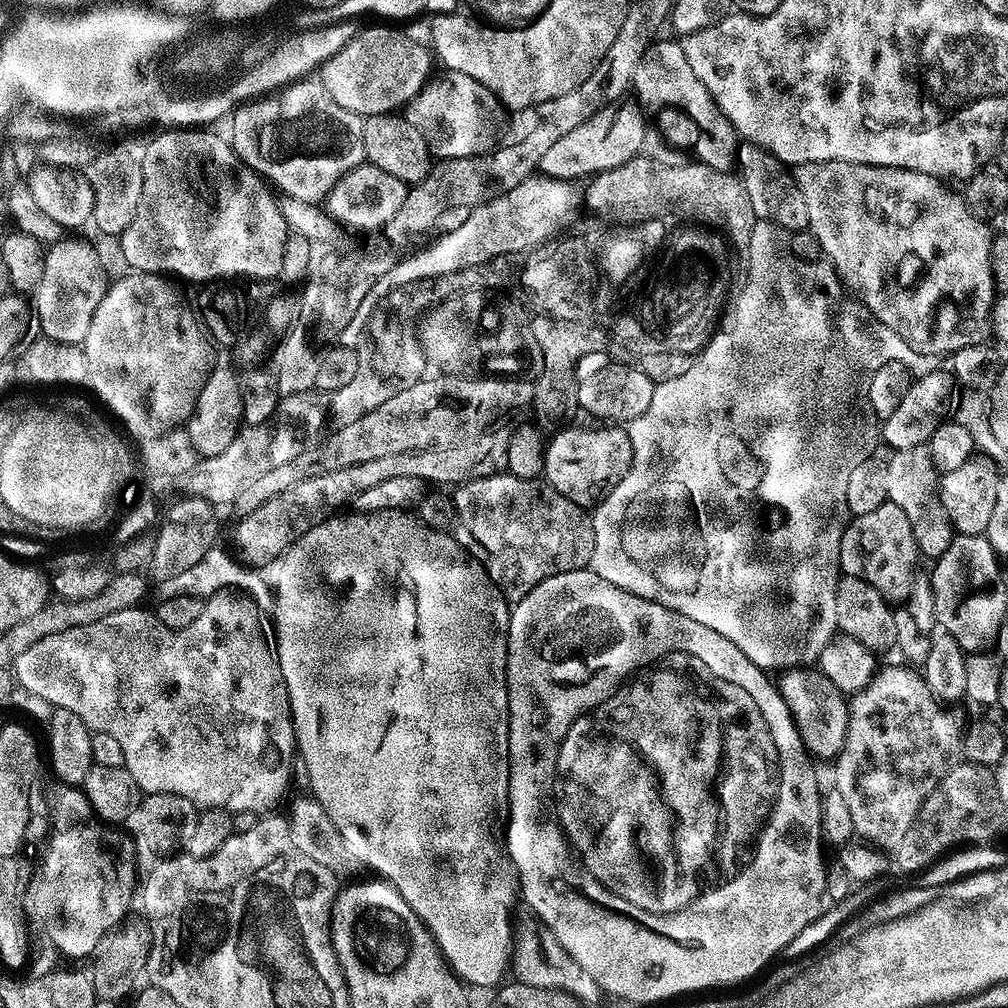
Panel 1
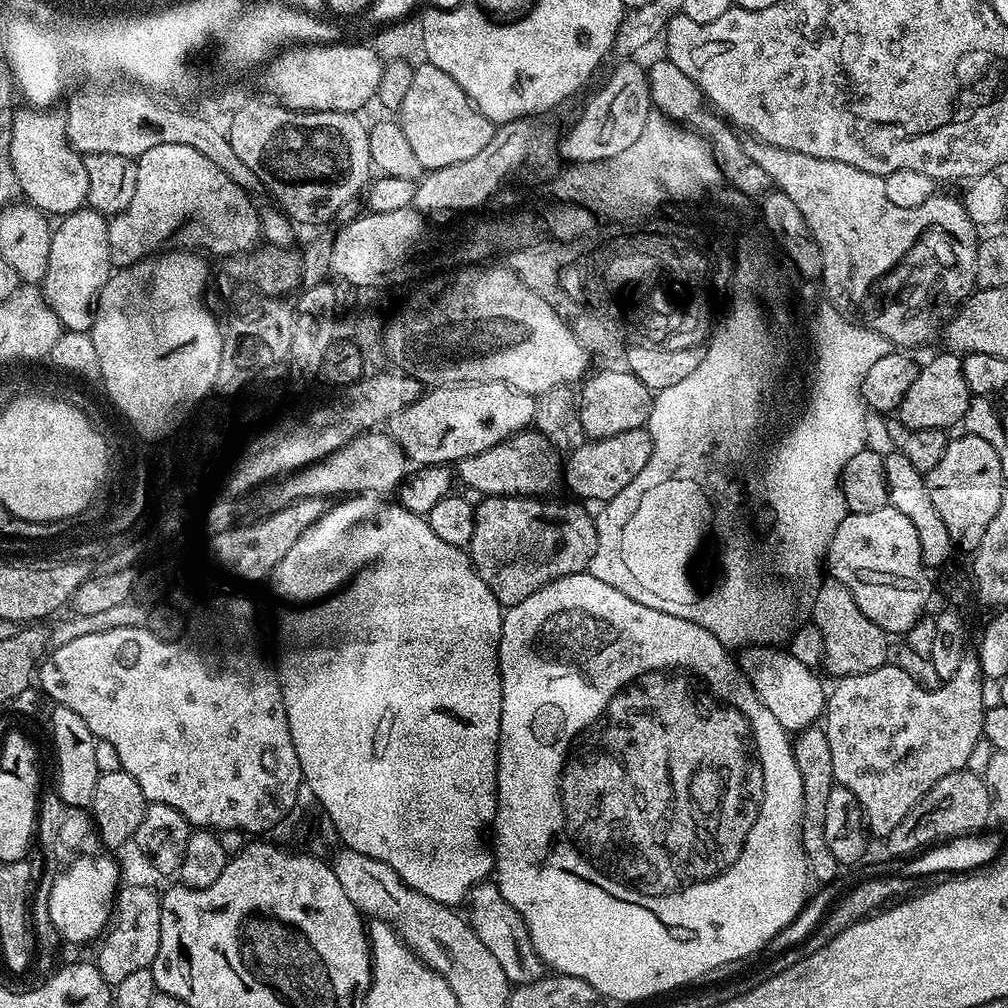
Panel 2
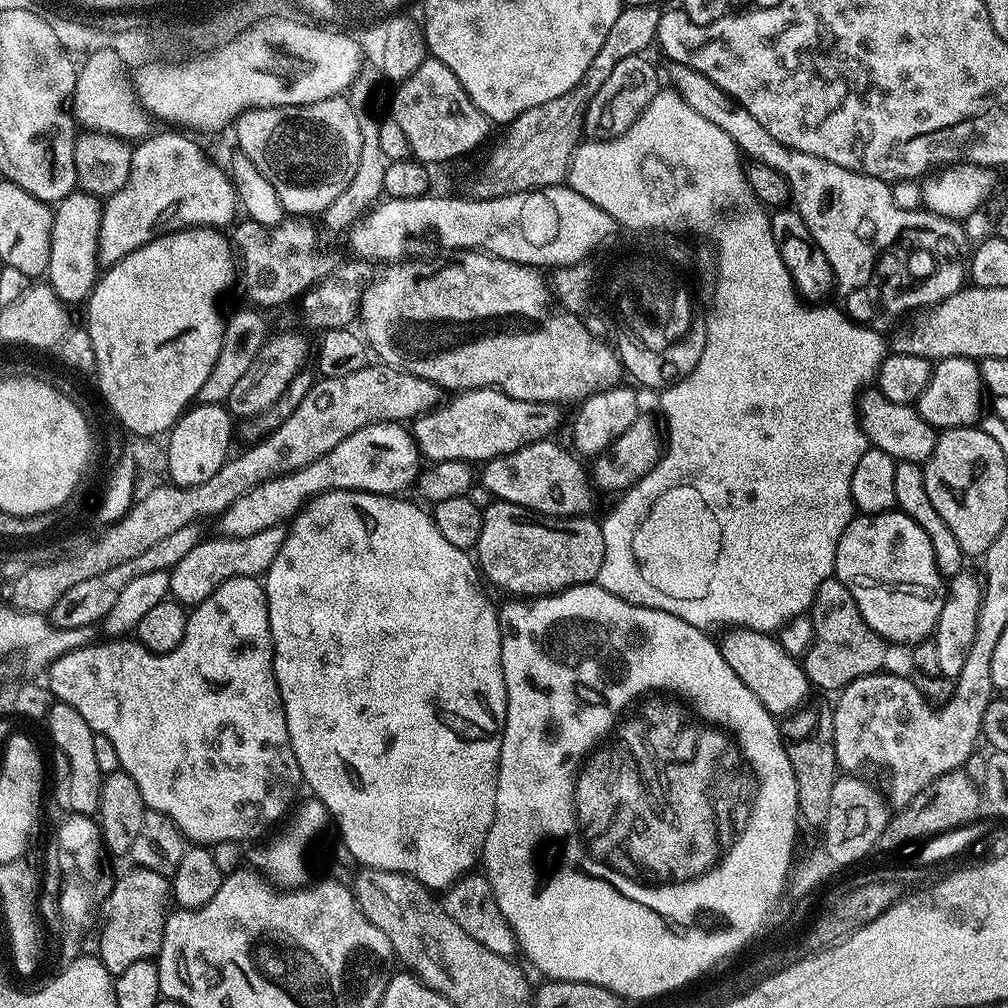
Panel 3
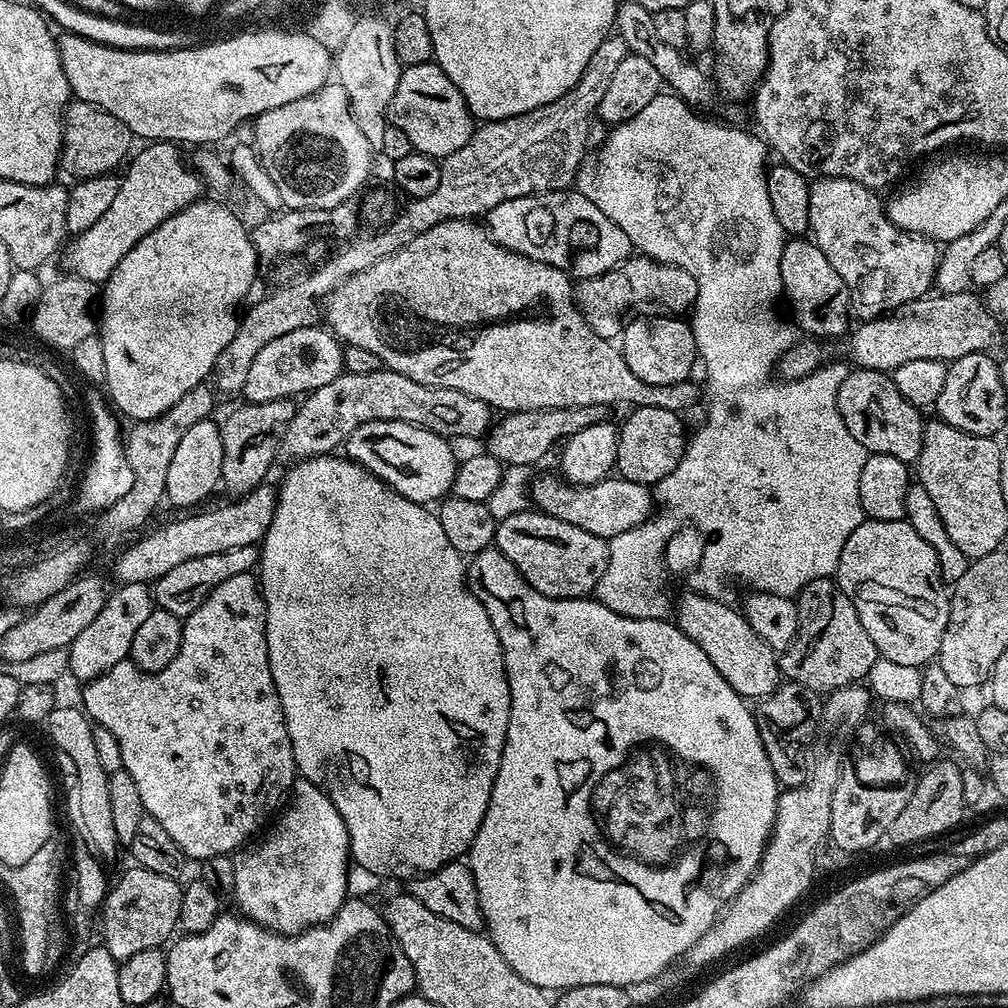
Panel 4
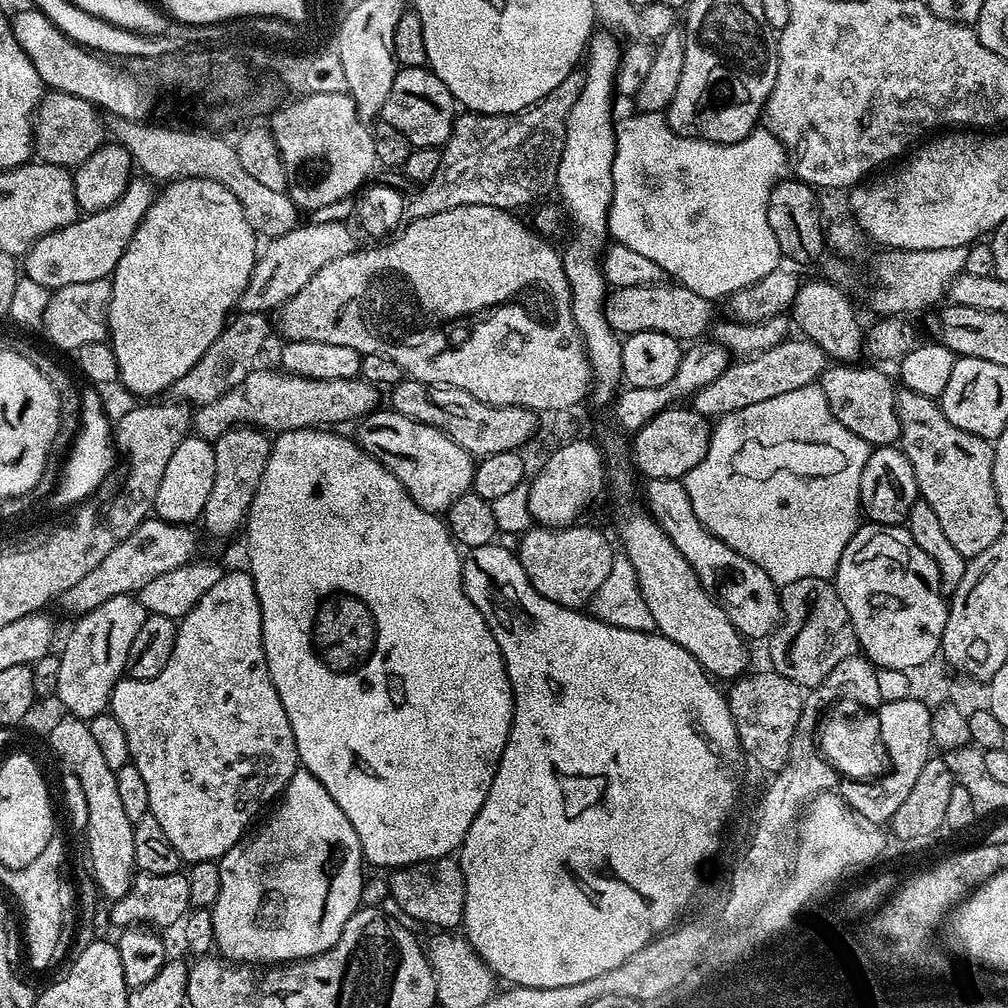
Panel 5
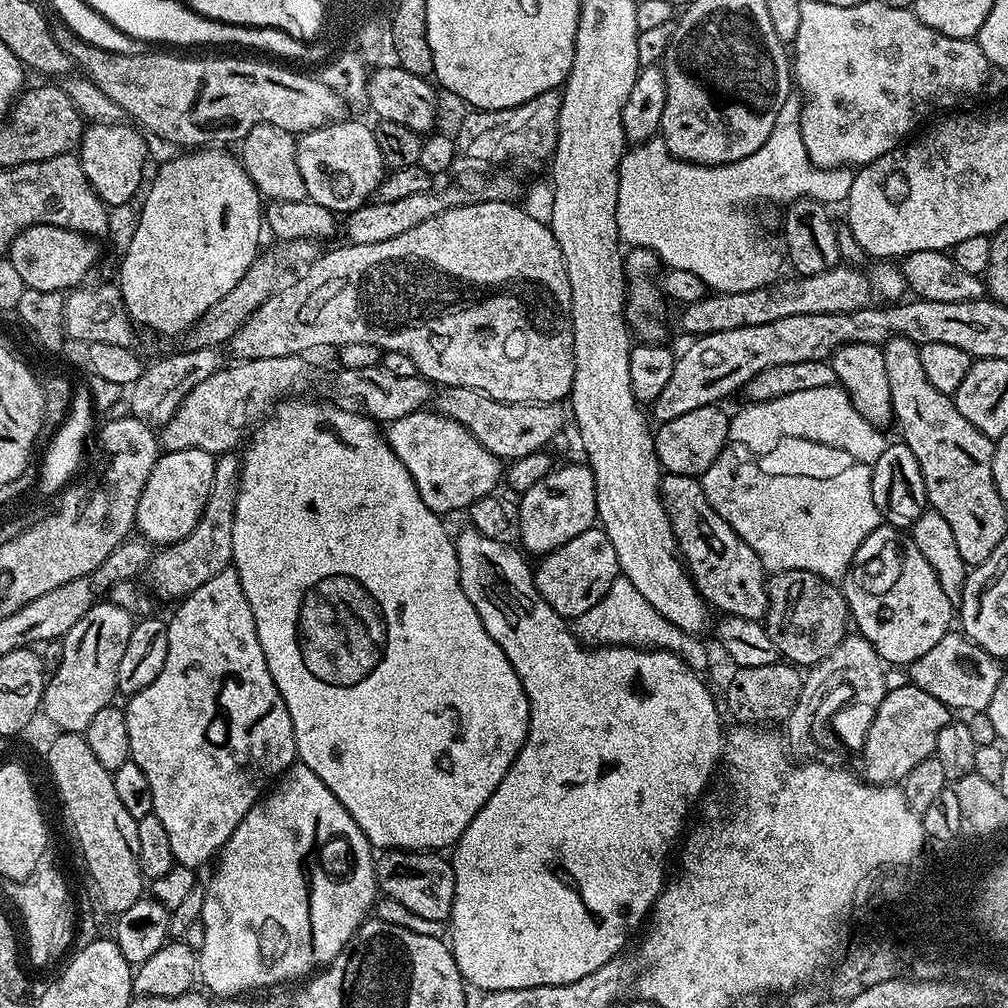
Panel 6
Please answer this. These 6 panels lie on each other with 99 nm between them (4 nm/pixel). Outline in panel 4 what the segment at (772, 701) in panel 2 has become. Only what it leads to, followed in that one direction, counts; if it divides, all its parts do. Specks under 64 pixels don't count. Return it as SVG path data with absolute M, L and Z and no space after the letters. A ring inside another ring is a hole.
M685 591L685 596L674 604L674 623L696 643L706 658L710 658L714 670L730 682L732 689L745 698L763 698L769 695L781 683L782 673L777 653L754 634L750 622L744 617L739 607L731 608L728 604L716 600L715 595L702 592Z

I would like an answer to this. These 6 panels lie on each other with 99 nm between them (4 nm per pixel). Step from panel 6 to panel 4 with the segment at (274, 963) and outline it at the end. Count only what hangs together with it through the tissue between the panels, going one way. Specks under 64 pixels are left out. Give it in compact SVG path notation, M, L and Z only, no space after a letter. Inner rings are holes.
M303 778L297 779L290 789L287 804L288 809L280 817L275 817L276 825L257 844L249 843L232 856L234 886L230 896L231 899L236 899L236 904L240 907L237 908L239 915L245 920L252 920L261 928L280 932L284 936L296 936L307 928L327 924L343 906L349 895L350 849L348 831L342 822L342 814L338 814L334 802L330 802L328 795L318 786Z

